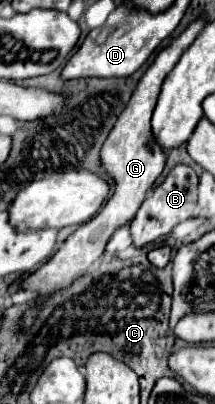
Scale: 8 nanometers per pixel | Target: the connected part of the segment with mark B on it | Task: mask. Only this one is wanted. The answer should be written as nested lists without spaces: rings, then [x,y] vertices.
[[[176,165],[168,173],[168,177],[158,187],[154,187],[152,195],[142,203],[140,211],[132,219],[130,235],[132,235],[134,247],[144,247],[144,245],[156,241],[158,237],[168,235],[180,221],[194,217],[196,197],[198,197],[198,175],[196,175],[196,171],[188,165]]]

